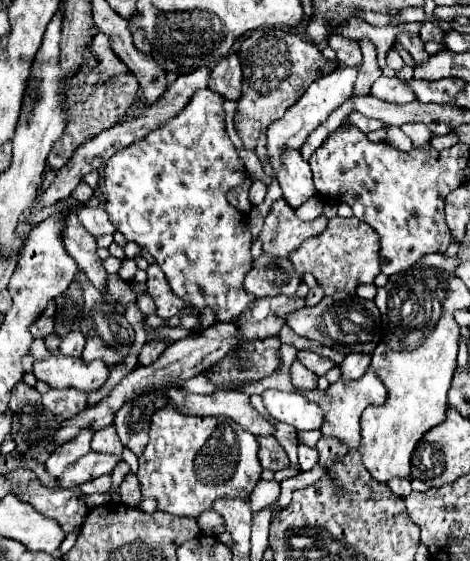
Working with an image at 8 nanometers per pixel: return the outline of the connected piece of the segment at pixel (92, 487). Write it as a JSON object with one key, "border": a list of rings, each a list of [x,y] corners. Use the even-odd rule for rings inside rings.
{"border":[[[104,474],[102,478],[84,482],[84,484],[80,486],[80,490],[82,490],[84,494],[104,494],[104,492],[110,492],[110,486],[112,486],[112,476],[110,476],[110,474]]]}

